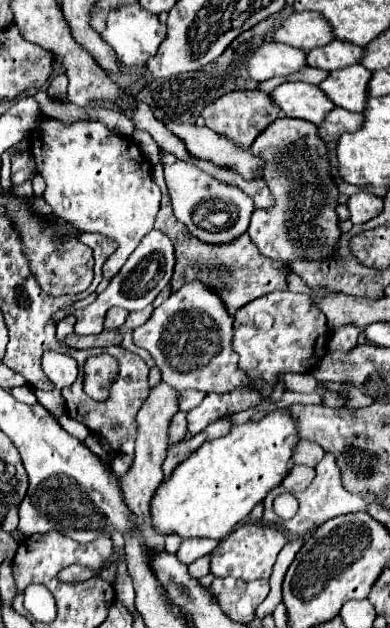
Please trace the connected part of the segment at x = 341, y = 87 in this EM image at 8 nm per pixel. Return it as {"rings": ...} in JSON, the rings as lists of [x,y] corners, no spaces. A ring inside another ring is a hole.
{"rings":[[[355,63],[345,69],[331,71],[327,79],[319,83],[319,87],[337,107],[361,113],[365,109],[369,79],[371,71],[361,67],[361,63]]]}

